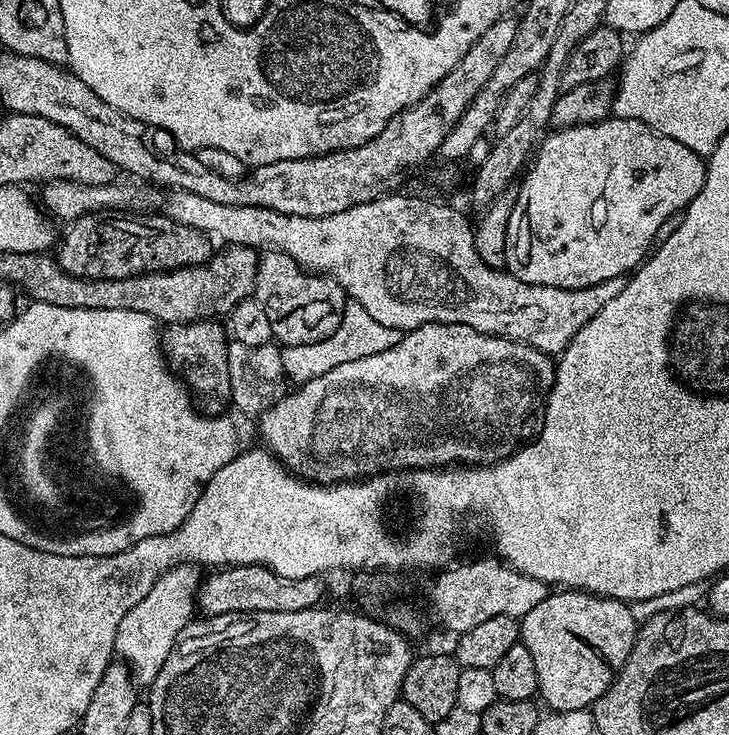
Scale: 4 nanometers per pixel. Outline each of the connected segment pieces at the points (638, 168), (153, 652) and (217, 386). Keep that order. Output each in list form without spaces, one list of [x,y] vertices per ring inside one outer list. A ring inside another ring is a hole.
[[[609,118],[600,120],[597,124],[575,124],[572,128],[558,128],[549,131],[539,141],[538,147],[523,173],[522,179],[524,178],[524,181],[521,182],[520,188],[515,189],[516,201],[510,214],[508,241],[506,242],[507,271],[527,284],[558,286],[559,288],[585,288],[586,286],[594,286],[598,282],[606,282],[610,278],[618,278],[631,273],[644,263],[653,247],[652,239],[656,235],[658,235],[657,237],[661,235],[660,227],[672,215],[675,217],[677,213],[687,208],[688,203],[704,189],[705,167],[705,161],[698,154],[694,154],[694,150],[682,146],[682,142],[674,142],[674,138],[657,136],[655,132],[651,132],[642,122],[637,120]]]
[[[180,564],[164,574],[150,588],[150,593],[123,616],[116,635],[115,655],[127,663],[137,685],[151,685],[158,670],[162,670],[162,662],[170,658],[177,640],[185,635],[185,627],[196,612],[196,597],[201,583],[202,572],[197,565]]]
[[[212,318],[188,324],[177,324],[167,329],[162,340],[169,365],[182,377],[199,411],[206,416],[219,416],[232,403],[230,366],[228,365],[229,333],[225,325]]]

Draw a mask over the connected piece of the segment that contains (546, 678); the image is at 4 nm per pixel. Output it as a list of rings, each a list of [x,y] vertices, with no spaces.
[[[579,590],[553,591],[534,610],[519,621],[520,640],[534,658],[534,670],[538,670],[538,696],[549,704],[552,712],[588,710],[602,696],[621,666],[630,658],[630,650],[636,641],[638,621],[631,607],[623,600],[611,600],[605,596],[593,596]]]

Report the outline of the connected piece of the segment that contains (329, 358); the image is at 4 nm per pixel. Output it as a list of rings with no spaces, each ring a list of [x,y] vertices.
[[[355,302],[344,305],[342,322],[334,334],[322,338],[313,344],[302,346],[287,346],[282,351],[282,365],[287,379],[293,385],[299,386],[334,370],[336,366],[342,366],[344,362],[354,362],[358,358],[370,358],[370,354],[382,354],[382,350],[390,350],[400,341],[401,332],[397,328],[382,326],[375,318],[370,318],[366,310]]]

